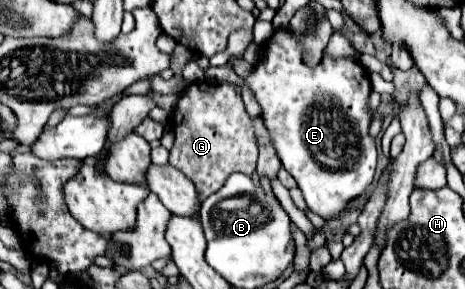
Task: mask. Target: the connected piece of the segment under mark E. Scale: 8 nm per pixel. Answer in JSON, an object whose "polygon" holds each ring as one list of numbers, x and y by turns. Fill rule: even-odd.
{"polygon":[[287,30,275,32,273,38,263,46,263,56,259,64,255,64,253,72,245,78,245,84,253,90,263,110,263,122,271,134,281,164,297,180,309,210,319,214,323,220,335,220,347,210,351,200,367,192,375,176,377,150,375,150,375,140,369,136,371,112,367,110,371,84,367,72,357,60,323,58,319,66,309,68,301,60,301,52,303,48,297,36,293,36]]}

